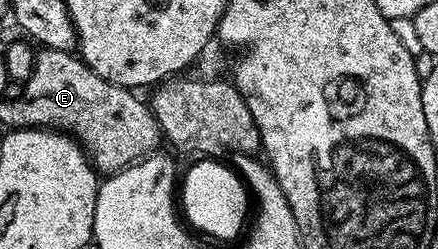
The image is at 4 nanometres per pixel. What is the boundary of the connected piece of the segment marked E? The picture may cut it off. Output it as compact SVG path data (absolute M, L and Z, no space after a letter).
M42 48L34 57L34 72L25 84L29 88L38 88L38 128L72 134L99 173L120 172L143 156L151 155L159 147L158 123L149 103L145 99L141 100L137 91L100 78L100 74L96 74L96 70L89 68L73 51Z

